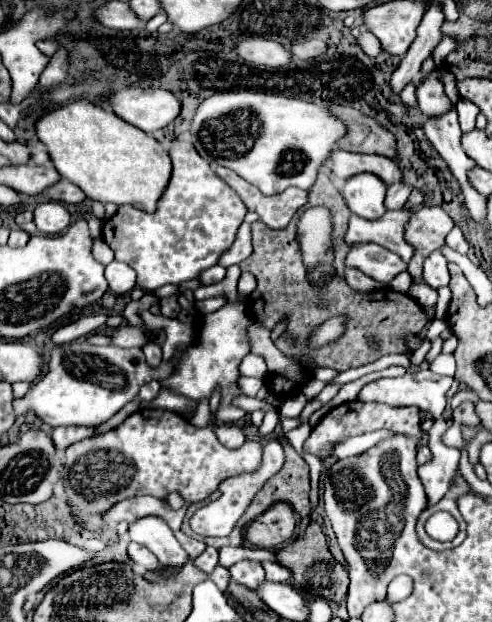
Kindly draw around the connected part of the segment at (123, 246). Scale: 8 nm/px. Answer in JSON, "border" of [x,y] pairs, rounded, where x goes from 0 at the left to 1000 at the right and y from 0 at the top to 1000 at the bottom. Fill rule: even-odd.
{"border":[[[356,225],[348,238],[352,283],[323,322],[319,341],[299,344],[270,331],[246,331],[242,341],[213,357],[209,386],[234,405],[234,418],[262,424],[278,437],[278,460],[315,469],[335,457],[364,457],[400,447],[417,431],[441,424],[490,363],[502,334],[494,322],[449,293],[429,267],[400,248],[392,232]],[[254,347],[254,379],[250,379]]]}

